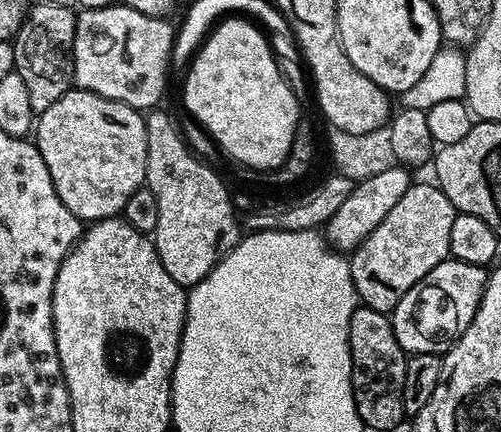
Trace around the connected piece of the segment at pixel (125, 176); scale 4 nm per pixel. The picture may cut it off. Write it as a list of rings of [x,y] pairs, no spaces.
[[[64,90],[49,109],[38,116],[33,127],[33,142],[38,147],[53,177],[53,189],[61,197],[61,205],[80,221],[114,219],[122,216],[125,201],[133,197],[147,181],[147,125],[138,110],[124,103],[94,95],[92,91]]]

